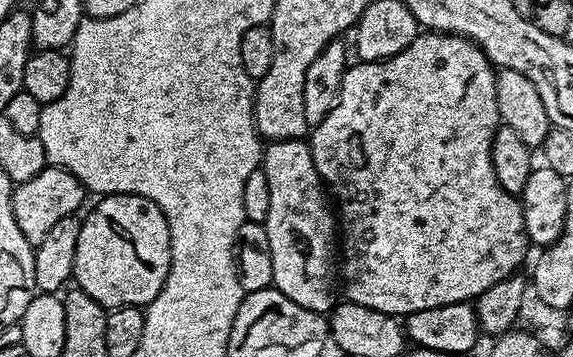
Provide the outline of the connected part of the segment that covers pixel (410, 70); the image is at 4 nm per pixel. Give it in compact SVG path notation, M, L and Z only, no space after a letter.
M422 31L416 39L412 39L412 43L408 43L408 47L404 47L404 51L388 59L358 61L347 68L338 89L337 100L327 117L319 125L313 126L308 137L312 163L316 163L316 171L322 177L323 186L332 194L333 200L334 197L338 200L339 209L336 209L336 213L340 218L340 281L346 284L345 300L360 303L360 307L372 307L372 311L405 315L424 311L428 307L444 307L448 303L473 302L481 293L521 270L518 268L528 250L522 202L515 194L500 187L500 179L496 179L496 171L492 171L490 148L499 124L495 66L490 64L483 49L467 37L459 37L452 32Z

